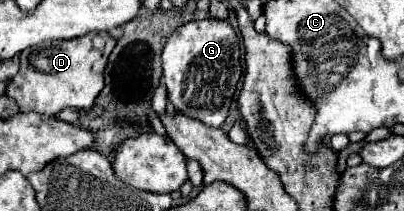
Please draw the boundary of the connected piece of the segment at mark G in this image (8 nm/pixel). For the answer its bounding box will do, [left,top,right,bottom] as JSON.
[163,19,241,127]

